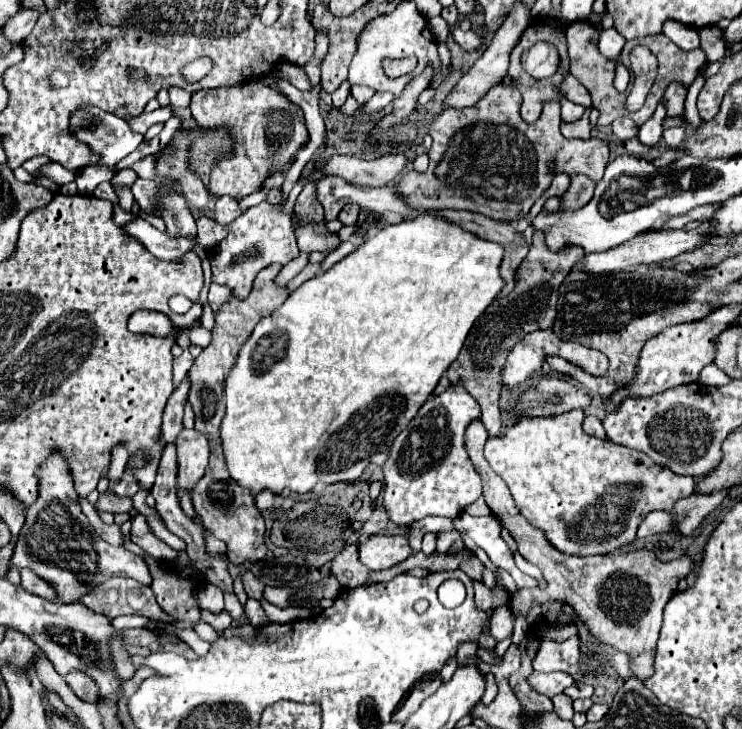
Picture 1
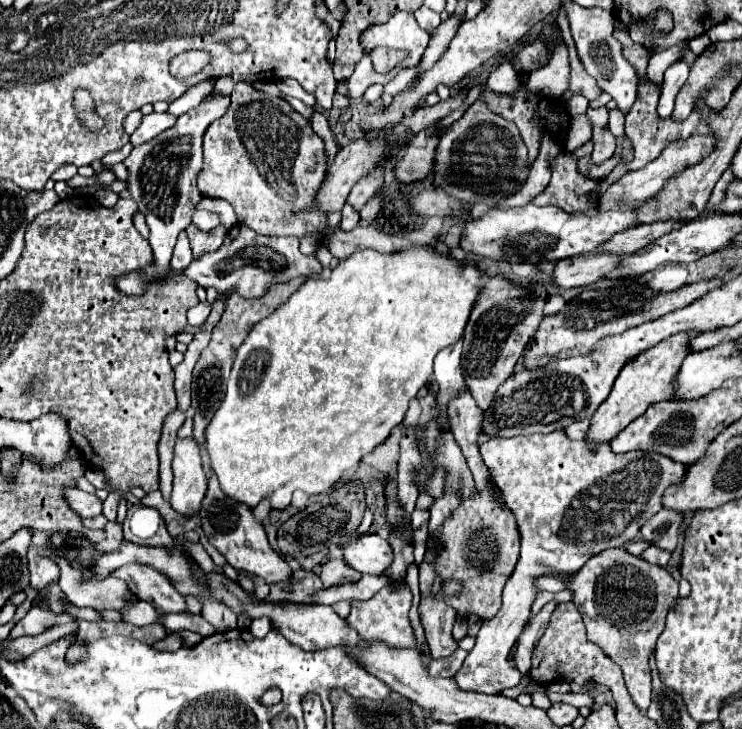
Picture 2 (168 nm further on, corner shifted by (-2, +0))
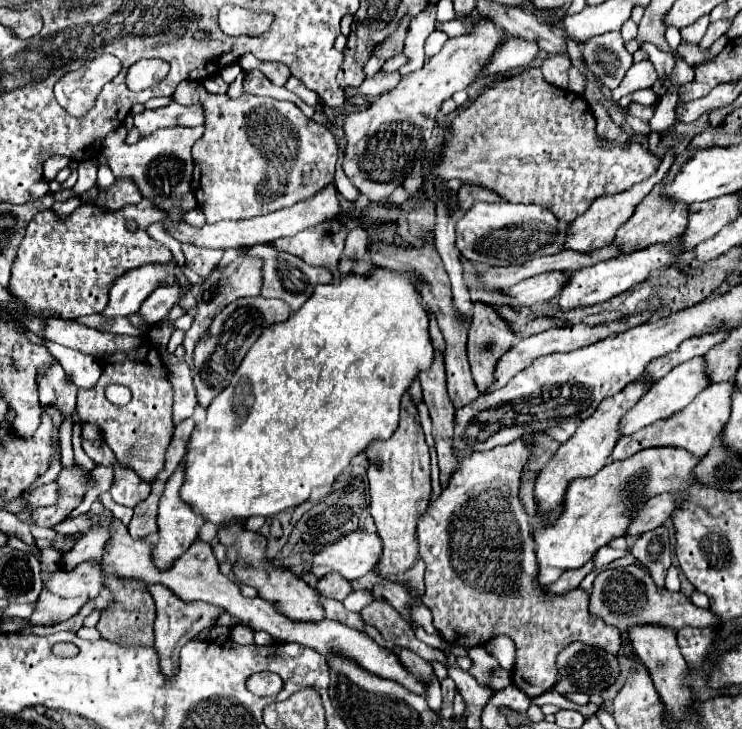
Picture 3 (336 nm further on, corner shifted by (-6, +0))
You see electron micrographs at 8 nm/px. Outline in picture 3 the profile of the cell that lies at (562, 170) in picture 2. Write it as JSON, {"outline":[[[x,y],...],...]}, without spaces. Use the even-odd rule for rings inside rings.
{"outline":[[[527,69],[493,83],[455,117],[453,125],[445,131],[443,159],[435,165],[433,173],[441,179],[457,177],[463,183],[485,185],[511,203],[537,203],[549,209],[559,221],[571,223],[571,219],[587,211],[597,197],[631,189],[635,183],[651,177],[661,163],[661,157],[635,139],[629,139],[625,145],[601,141],[595,127],[593,111],[581,95],[547,83],[541,69]]]}

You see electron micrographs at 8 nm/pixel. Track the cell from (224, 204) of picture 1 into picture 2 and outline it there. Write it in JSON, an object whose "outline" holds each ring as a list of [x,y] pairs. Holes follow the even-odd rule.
{"outline":[[[195,211],[193,223],[195,223],[199,229],[203,229],[203,231],[211,231],[211,229],[215,229],[221,221],[219,221],[219,215],[213,213],[213,211]]]}

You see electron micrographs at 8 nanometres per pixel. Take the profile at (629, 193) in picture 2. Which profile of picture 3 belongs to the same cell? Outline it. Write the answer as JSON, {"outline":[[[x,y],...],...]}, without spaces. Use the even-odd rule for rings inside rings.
{"outline":[[[667,153],[667,155],[663,157],[663,161],[661,161],[659,171],[657,171],[651,179],[645,179],[643,183],[637,183],[637,185],[633,185],[631,189],[627,189],[627,191],[619,193],[619,195],[609,195],[609,197],[603,197],[603,199],[595,199],[595,203],[593,203],[583,215],[579,215],[579,217],[569,225],[569,229],[567,229],[567,239],[565,239],[565,243],[563,243],[563,249],[571,249],[571,251],[579,251],[579,253],[593,253],[593,251],[609,245],[611,239],[615,237],[615,231],[617,231],[619,223],[625,223],[625,221],[633,215],[633,211],[635,211],[635,207],[641,203],[641,199],[643,199],[657,183],[663,181],[663,177],[667,175],[667,169],[671,167],[673,159],[675,159],[675,157],[673,157],[671,153]]]}

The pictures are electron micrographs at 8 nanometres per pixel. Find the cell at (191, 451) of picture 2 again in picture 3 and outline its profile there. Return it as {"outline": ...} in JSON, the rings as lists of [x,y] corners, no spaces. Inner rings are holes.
{"outline":[[[177,469],[169,477],[169,481],[165,485],[165,491],[163,491],[163,497],[159,501],[159,515],[157,515],[157,525],[159,525],[159,533],[157,535],[159,535],[159,539],[157,539],[157,543],[155,543],[153,551],[151,551],[151,557],[153,557],[155,567],[161,569],[161,571],[169,569],[173,565],[173,561],[179,559],[189,549],[189,545],[197,539],[197,533],[199,533],[201,525],[205,523],[203,519],[199,519],[199,515],[195,515],[187,507],[187,503],[183,503],[179,499],[179,487],[181,485],[183,485],[183,469]]]}

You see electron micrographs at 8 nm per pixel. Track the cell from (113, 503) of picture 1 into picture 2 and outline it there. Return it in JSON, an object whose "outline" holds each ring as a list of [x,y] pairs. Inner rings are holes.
{"outline":[[[77,487],[67,489],[65,495],[67,495],[67,503],[71,503],[71,509],[81,517],[97,517],[103,511],[103,501],[99,497],[89,495]]]}

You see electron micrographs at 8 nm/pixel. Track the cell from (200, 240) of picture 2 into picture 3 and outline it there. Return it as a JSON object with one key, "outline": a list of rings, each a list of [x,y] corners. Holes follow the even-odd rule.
{"outline":[[[183,247],[183,253],[185,253],[185,259],[187,259],[187,267],[193,269],[197,275],[201,275],[205,279],[207,273],[213,271],[213,267],[221,261],[223,257],[223,251],[219,249],[207,249],[207,247]]]}

